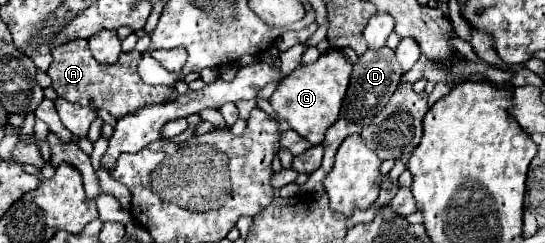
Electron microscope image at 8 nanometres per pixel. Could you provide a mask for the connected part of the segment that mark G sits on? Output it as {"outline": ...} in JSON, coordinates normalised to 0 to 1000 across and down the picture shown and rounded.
{"outline":[[[624,210],[594,218],[580,259],[550,267],[532,300],[532,317],[517,325],[510,366],[495,399],[495,432],[506,457],[506,481],[521,490],[550,564],[558,564],[569,597],[587,597],[594,580],[598,531],[620,490],[642,309],[646,259]]]}

